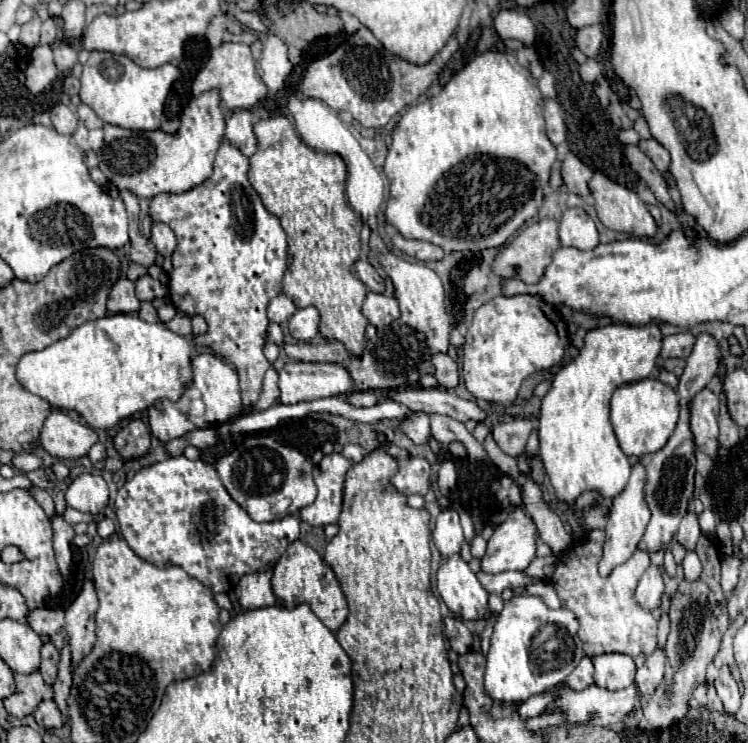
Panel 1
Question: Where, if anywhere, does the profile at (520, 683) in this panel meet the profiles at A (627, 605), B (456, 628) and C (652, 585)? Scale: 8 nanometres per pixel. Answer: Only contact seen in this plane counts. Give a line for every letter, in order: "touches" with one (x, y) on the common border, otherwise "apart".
A: touches (577, 629)
B: apart
C: apart

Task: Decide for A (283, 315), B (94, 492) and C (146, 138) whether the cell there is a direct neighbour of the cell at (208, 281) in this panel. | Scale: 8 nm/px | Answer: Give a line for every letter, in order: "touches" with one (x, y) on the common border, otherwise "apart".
A: touches (268, 304)
B: apart
C: touches (198, 184)

